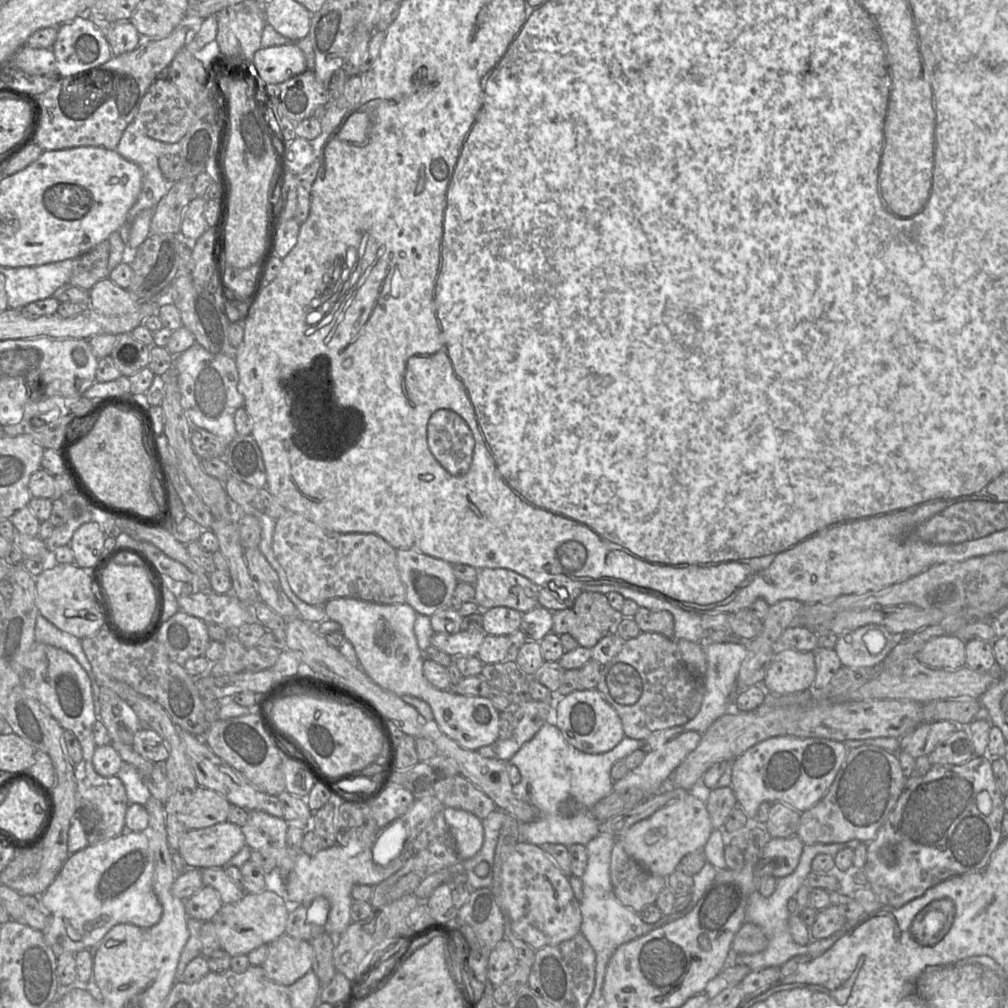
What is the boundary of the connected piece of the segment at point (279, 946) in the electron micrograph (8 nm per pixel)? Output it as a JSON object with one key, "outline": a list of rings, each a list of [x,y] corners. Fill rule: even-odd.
{"outline":[[[283,934],[268,945],[268,955],[262,967],[269,978],[278,984],[291,986],[312,970],[314,949],[309,941]]]}

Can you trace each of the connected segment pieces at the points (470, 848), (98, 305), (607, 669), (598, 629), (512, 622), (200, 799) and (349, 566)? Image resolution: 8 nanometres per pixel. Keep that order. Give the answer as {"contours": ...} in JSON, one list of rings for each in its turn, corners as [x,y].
{"contours":[[[[444,807],[443,815],[454,838],[460,860],[475,856],[484,843],[483,819],[457,808]]],[[[108,277],[98,281],[89,291],[89,305],[108,316],[120,316],[136,311],[138,301],[128,289],[116,285]]],[[[641,632],[637,637],[625,641],[621,651],[608,663],[601,665],[601,678],[596,689],[619,715],[623,724],[625,736],[632,739],[644,739],[654,732],[661,731],[666,728],[672,728],[674,726],[684,725],[697,715],[701,708],[704,696],[703,679],[698,679],[697,677],[693,676],[687,666],[684,664],[678,651],[676,640],[656,632]]],[[[582,592],[576,598],[573,606],[553,611],[553,629],[558,635],[571,635],[582,647],[591,648],[605,636],[616,634],[623,619],[620,611],[615,610],[608,602],[607,596],[598,592]]],[[[504,606],[482,610],[483,630],[486,635],[510,636],[521,629],[522,614]]],[[[198,786],[185,813],[181,814],[181,823],[186,830],[195,830],[226,822],[230,806],[222,795]]],[[[286,510],[276,520],[273,551],[292,591],[309,605],[323,606],[333,598],[356,598],[379,604],[406,602],[396,549],[376,534],[326,531],[302,515]]]]}

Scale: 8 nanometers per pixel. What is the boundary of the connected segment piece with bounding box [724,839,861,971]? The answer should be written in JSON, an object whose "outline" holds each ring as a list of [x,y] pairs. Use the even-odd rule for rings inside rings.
{"outline":[[[854,839],[844,843],[804,845],[797,868],[790,875],[777,880],[775,891],[770,897],[763,897],[759,893],[759,891],[756,890],[750,895],[748,899],[745,922],[753,923],[761,928],[768,940],[766,949],[752,955],[736,955],[731,950],[727,956],[724,967],[744,965],[749,967],[752,971],[757,971],[769,967],[780,967],[781,965],[798,955],[818,957],[826,952],[845,933],[845,930],[840,930],[825,939],[812,940],[807,945],[799,945],[795,943],[789,930],[790,913],[787,904],[790,898],[795,897],[798,889],[806,882],[806,878],[812,872],[811,864],[816,855],[829,854],[834,857],[840,850],[844,848],[854,850],[860,843],[860,840]]]}

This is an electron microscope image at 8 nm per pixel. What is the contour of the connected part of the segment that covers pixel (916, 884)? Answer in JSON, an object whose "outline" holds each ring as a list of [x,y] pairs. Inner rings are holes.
{"outline":[[[988,754],[975,755],[961,765],[932,765],[924,776],[908,777],[895,807],[875,838],[867,843],[867,859],[863,871],[879,902],[883,906],[898,908],[946,879],[986,867],[1003,839],[1001,828],[1006,812],[1003,798]],[[886,843],[899,844],[899,860],[894,865],[885,865],[879,859],[879,850]]]}

